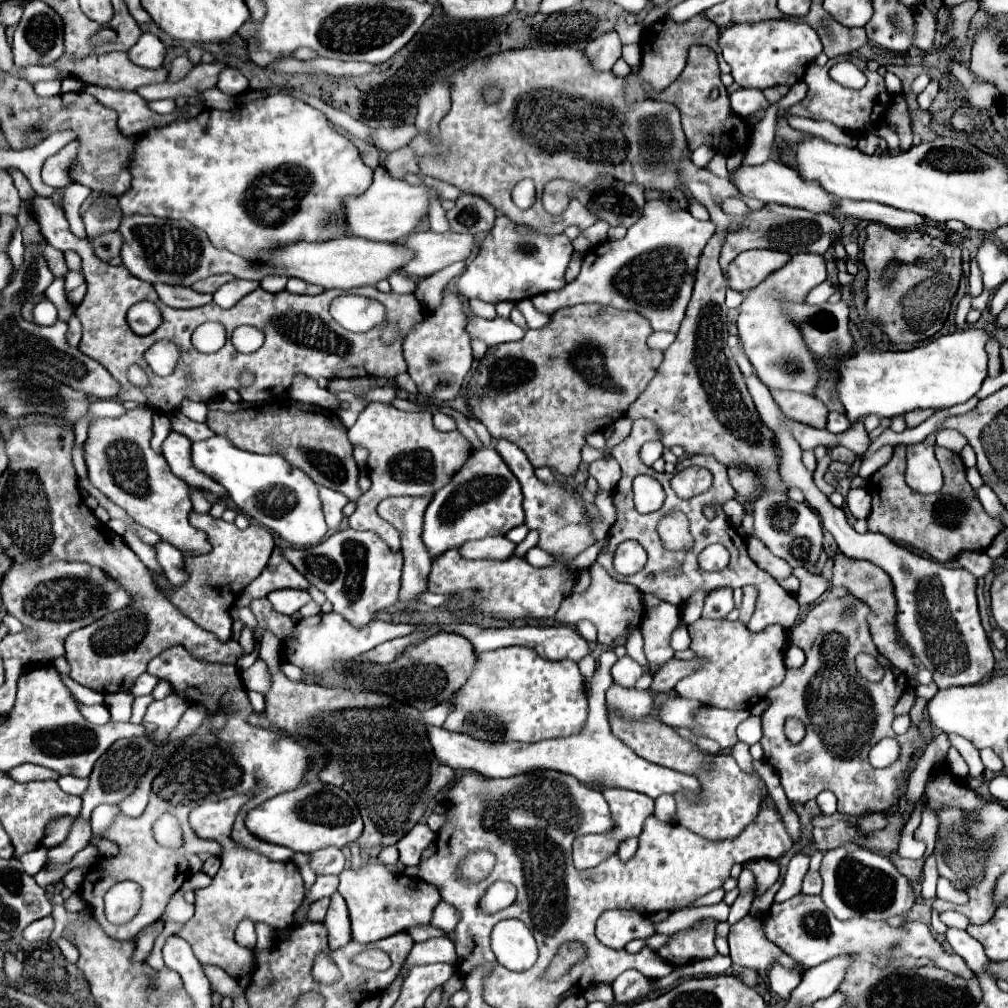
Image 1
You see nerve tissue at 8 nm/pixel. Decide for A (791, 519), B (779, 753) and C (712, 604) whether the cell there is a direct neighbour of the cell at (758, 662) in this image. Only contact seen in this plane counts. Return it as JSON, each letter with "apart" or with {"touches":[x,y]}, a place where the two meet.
{"A":"apart","B":{"touches":[776,685]},"C":{"touches":[712,618]}}

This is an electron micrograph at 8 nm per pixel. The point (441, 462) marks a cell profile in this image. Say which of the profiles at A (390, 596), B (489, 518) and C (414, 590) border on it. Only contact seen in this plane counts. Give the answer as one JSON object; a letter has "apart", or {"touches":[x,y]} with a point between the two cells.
{"A":{"touches":[378,535]},"B":{"touches":[454,474]},"C":{"touches":[391,523]}}

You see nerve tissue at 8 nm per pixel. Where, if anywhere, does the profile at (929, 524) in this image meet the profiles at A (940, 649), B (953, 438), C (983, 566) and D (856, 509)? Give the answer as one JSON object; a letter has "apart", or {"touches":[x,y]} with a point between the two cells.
{"A":{"touches":[883,534]},"B":{"touches":[948,448]},"C":{"touches":[967,550]},"D":{"touches":[871,501]}}

